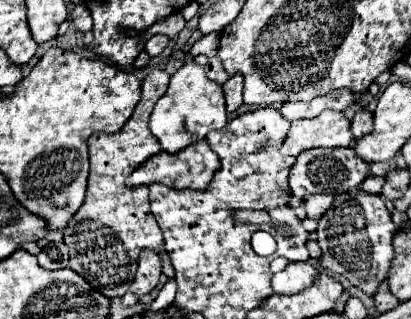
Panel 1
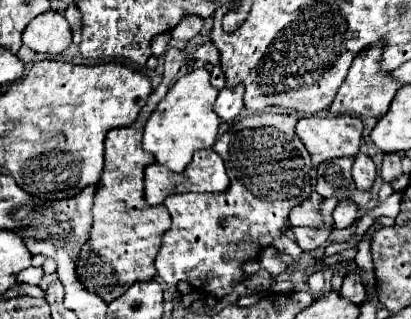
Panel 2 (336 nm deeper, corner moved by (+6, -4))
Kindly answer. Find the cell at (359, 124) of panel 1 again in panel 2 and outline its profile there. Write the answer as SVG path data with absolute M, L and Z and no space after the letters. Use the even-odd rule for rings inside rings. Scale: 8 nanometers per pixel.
M362 152L356 154L356 162L352 166L352 178L354 178L358 190L364 190L364 192L372 190L374 180L376 180L376 166L370 156L366 156Z

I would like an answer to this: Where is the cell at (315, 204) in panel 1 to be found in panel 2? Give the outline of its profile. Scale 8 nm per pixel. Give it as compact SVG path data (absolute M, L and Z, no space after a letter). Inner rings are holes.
M342 198L340 202L338 202L338 206L334 208L334 226L336 228L348 228L348 226L352 226L354 222L356 222L356 216L358 214L358 208L356 208L356 204L354 204L354 200L352 198Z

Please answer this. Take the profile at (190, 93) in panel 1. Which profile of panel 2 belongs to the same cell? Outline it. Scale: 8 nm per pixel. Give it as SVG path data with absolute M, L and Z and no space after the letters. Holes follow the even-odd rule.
M198 68L174 82L164 100L156 106L152 116L144 126L142 148L154 154L156 162L168 166L172 172L184 172L190 164L192 154L202 148L212 148L216 142L220 118L212 110L218 90L210 84L210 72Z

